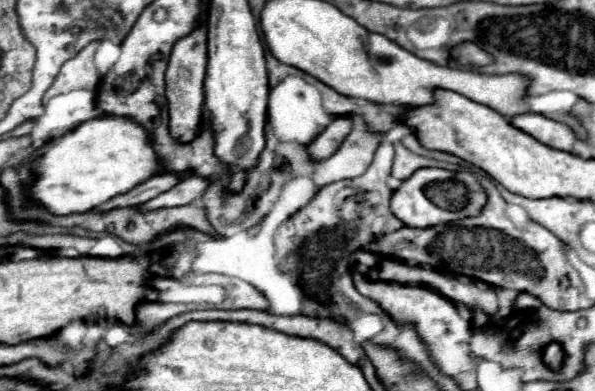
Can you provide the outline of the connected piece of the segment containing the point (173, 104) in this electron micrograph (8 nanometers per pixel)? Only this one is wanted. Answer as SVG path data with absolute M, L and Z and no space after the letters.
M201 18L201 24L185 38L181 38L173 52L171 52L171 58L169 58L169 68L167 68L167 74L165 74L165 80L167 80L167 100L169 100L169 116L171 116L171 134L181 140L181 142L189 142L191 138L195 138L197 134L197 128L201 124L201 114L203 114L203 78L205 78L205 64L207 64L207 34L205 34L205 24L203 24L203 18Z

